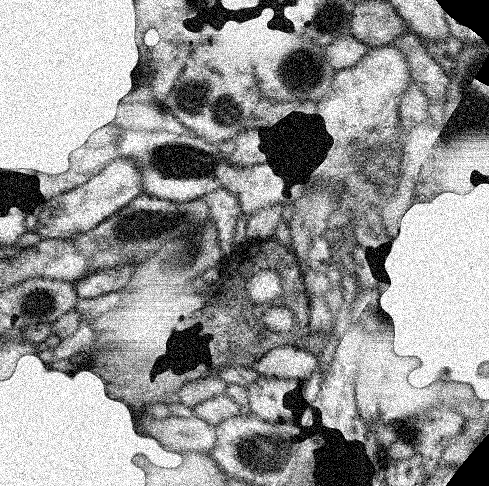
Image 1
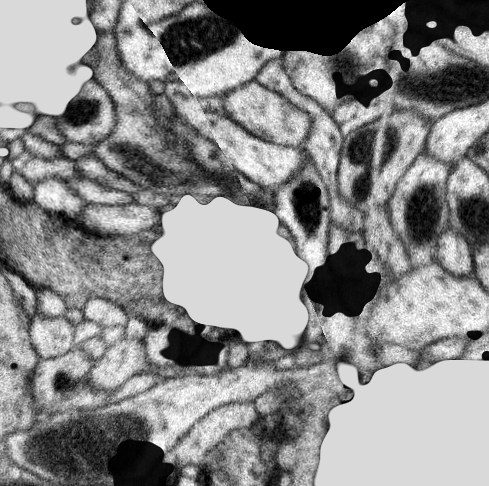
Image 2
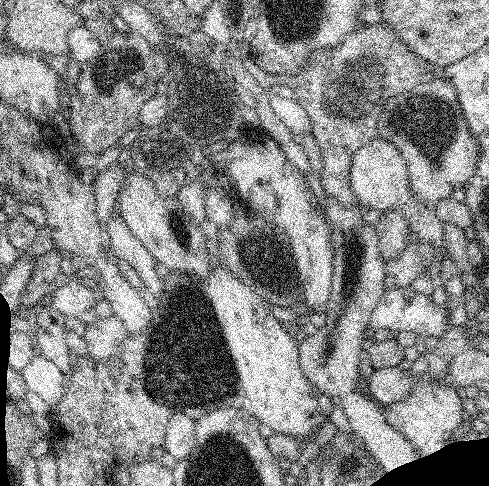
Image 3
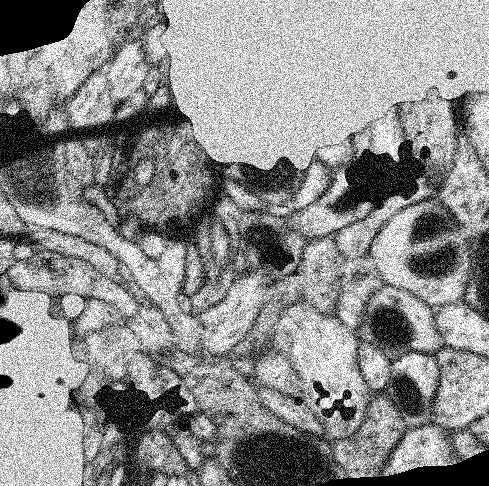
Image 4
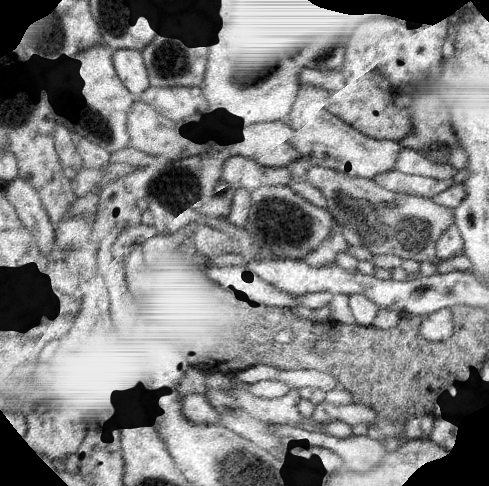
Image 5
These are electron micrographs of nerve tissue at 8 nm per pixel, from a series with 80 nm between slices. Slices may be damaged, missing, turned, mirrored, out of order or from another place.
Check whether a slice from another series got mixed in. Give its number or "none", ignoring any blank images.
3

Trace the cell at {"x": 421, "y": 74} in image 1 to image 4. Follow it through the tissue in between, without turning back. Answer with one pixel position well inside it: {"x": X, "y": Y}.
{"x": 296, "y": 414}

